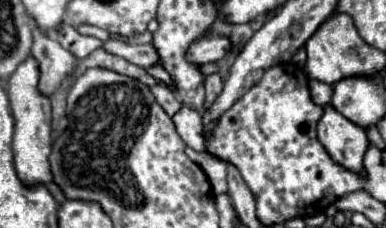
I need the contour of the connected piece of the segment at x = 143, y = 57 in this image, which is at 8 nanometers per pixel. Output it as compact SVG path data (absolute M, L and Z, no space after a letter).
M107 39L103 43L103 49L107 53L123 57L129 63L145 67L145 69L157 63L157 51L151 45L131 45L131 43L125 43L123 39Z

